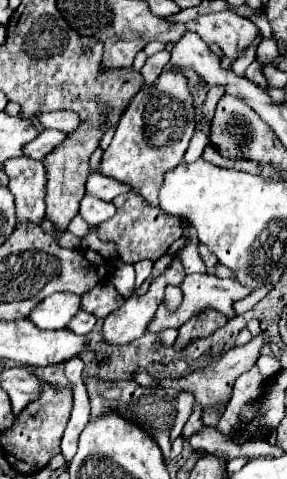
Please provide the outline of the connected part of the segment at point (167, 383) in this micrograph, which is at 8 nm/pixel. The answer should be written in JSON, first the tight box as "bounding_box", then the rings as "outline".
{"bounding_box":[160,331,268,415],"outline":[[[262,331],[262,333],[256,335],[250,343],[246,343],[246,345],[242,345],[242,347],[230,349],[230,351],[224,353],[216,363],[210,363],[210,365],[204,367],[202,371],[198,369],[198,371],[186,375],[186,377],[182,377],[182,379],[164,379],[164,381],[160,381],[160,385],[162,385],[162,387],[172,387],[172,389],[176,389],[176,391],[192,391],[194,397],[196,397],[196,403],[202,405],[202,409],[216,409],[218,415],[222,415],[224,409],[226,409],[226,405],[228,405],[228,401],[230,401],[230,397],[232,397],[232,389],[230,389],[230,387],[234,385],[234,381],[236,381],[242,373],[246,373],[246,371],[250,371],[250,369],[254,367],[256,359],[260,357],[260,349],[266,345],[266,341],[268,341],[268,333]]]}

